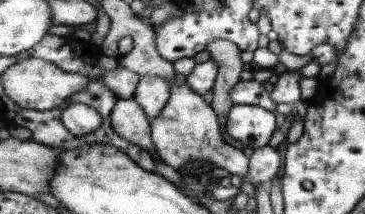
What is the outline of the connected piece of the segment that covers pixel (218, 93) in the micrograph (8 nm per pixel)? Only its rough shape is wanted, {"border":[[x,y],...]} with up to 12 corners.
{"border":[[216,38],[207,50],[218,64],[211,106],[218,115],[234,105],[232,91],[245,69],[242,50]]}

